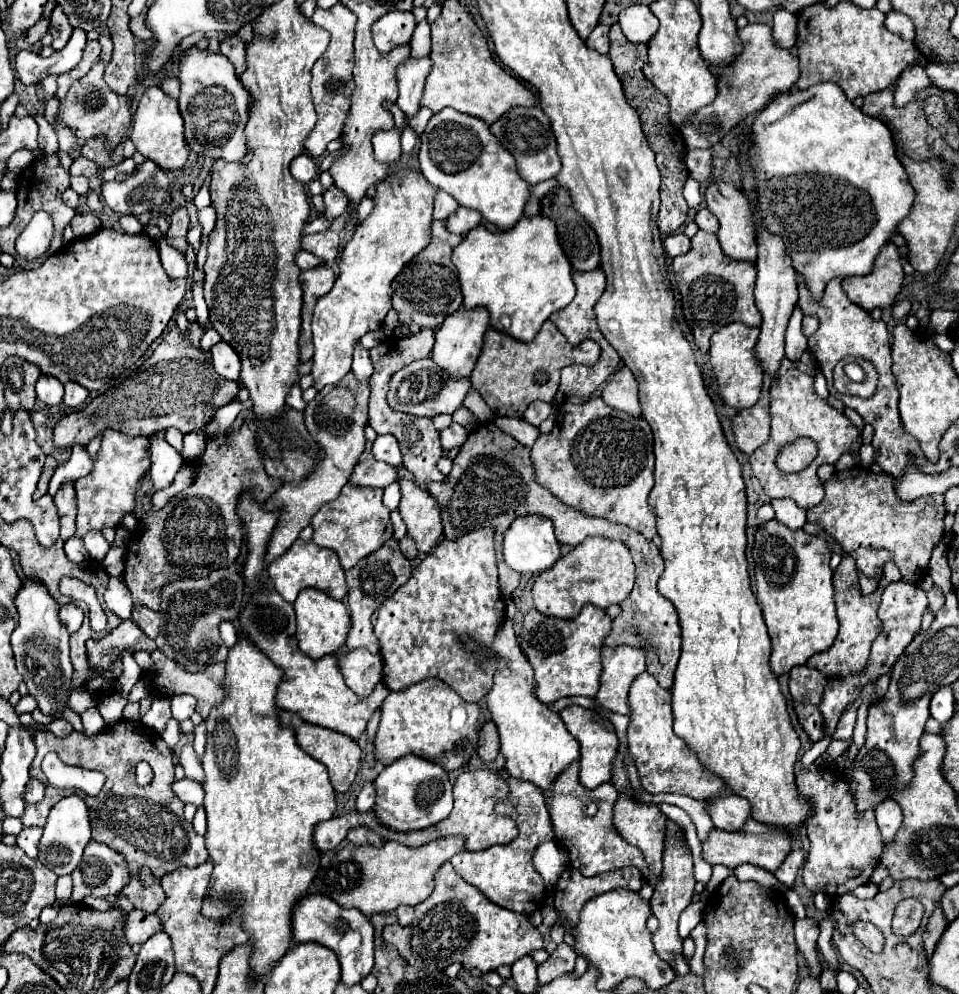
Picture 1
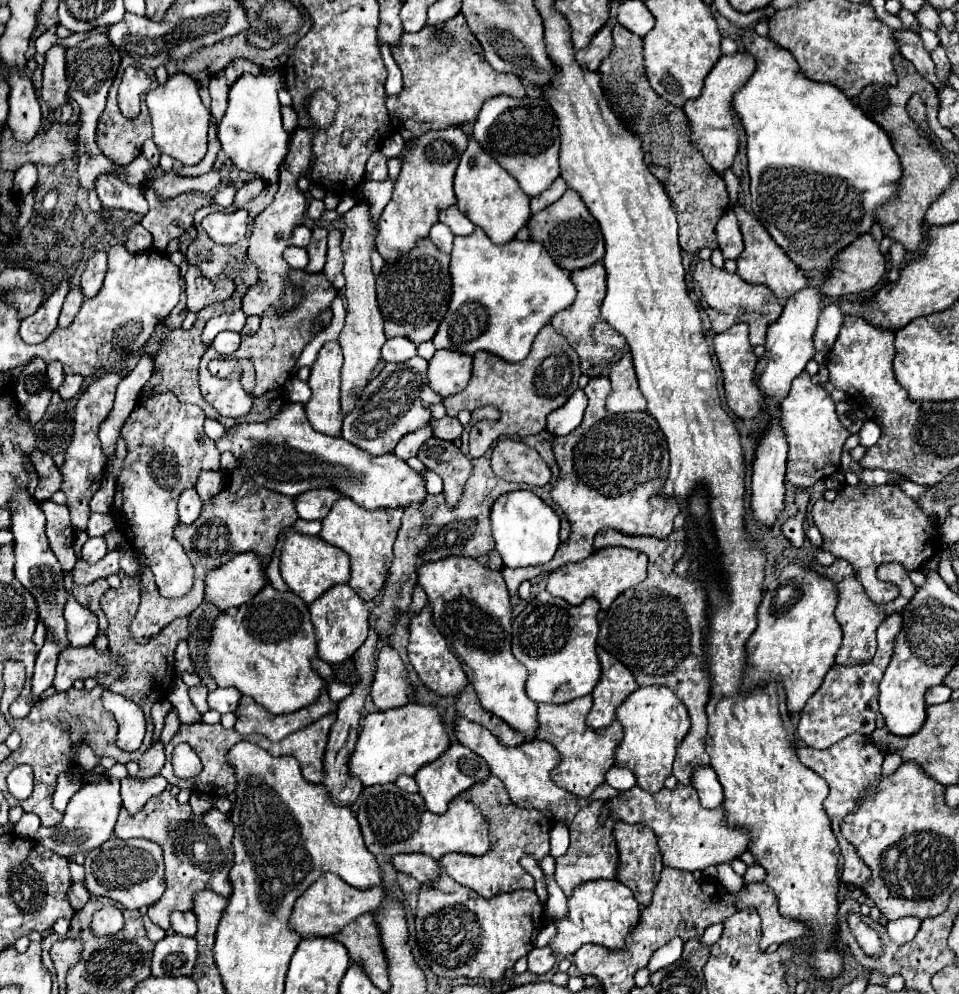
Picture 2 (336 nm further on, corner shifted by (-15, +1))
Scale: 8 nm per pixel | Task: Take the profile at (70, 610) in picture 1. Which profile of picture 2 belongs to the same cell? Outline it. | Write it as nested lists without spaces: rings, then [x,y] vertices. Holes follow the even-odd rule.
[[[72,596],[68,598],[64,608],[64,620],[68,644],[74,648],[90,646],[98,636],[98,618],[88,608],[80,606]]]

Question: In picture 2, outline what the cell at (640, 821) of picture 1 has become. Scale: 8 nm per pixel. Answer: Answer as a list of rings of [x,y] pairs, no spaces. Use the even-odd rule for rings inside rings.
[[[616,822],[612,836],[618,846],[618,870],[616,870],[616,880],[626,884],[632,892],[638,904],[648,906],[652,900],[652,892],[656,888],[656,880],[660,878],[662,872],[662,862],[660,862],[660,850],[656,844],[656,836],[648,826],[642,824],[626,824],[626,822]]]

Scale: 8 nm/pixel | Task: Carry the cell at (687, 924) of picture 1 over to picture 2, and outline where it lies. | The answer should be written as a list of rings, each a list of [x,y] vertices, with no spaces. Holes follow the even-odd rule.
[[[670,940],[666,946],[658,948],[658,950],[652,954],[652,958],[650,958],[650,962],[648,962],[646,968],[648,968],[650,972],[656,972],[656,970],[660,970],[660,968],[664,968],[664,966],[676,962],[676,960],[680,958],[680,954],[682,954],[682,946],[684,946],[682,940]]]

